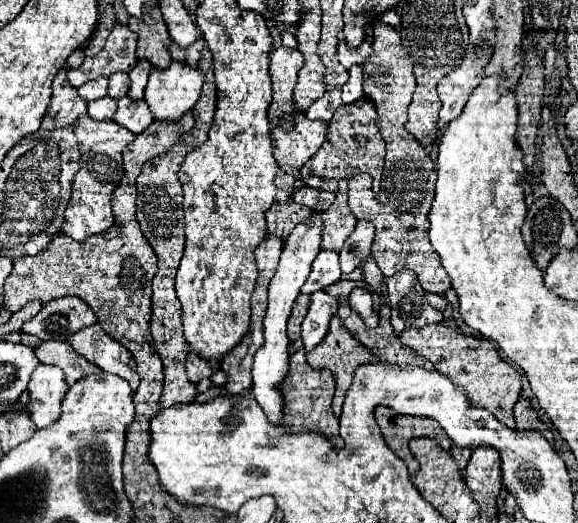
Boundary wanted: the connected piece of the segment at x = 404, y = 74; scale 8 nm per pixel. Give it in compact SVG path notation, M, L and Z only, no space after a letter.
M381 19L373 23L373 55L363 63L363 91L369 97L379 113L377 129L387 143L385 155L385 173L379 197L371 191L371 185L365 185L363 197L353 197L353 179L349 181L349 207L357 219L371 221L375 225L375 239L373 239L373 259L377 261L381 273L385 277L409 269L417 275L421 287L427 293L445 295L451 287L449 275L445 273L437 251L429 243L429 209L435 197L435 165L419 141L405 129L407 121L407 107L411 103L411 95L415 91L415 77L413 77L413 63L409 61L407 53L401 47L399 33L385 25Z

